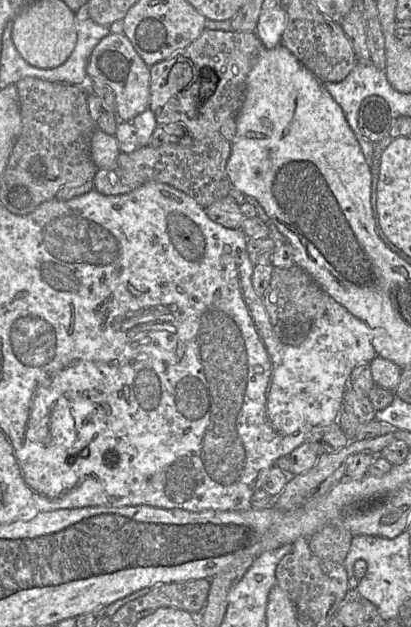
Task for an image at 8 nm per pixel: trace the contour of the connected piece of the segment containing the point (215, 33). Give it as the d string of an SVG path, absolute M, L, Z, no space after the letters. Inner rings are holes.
M205 29L199 38L189 46L151 66L150 109L155 114L158 125L183 125L188 128L194 139L202 139L210 135L220 134L220 128L223 123L230 118L236 118L243 106L246 95L247 79L262 49L265 48L255 32ZM180 56L189 58L192 61L193 76L191 84L182 91L177 91L169 87L168 79L171 69L176 63L186 63L179 60Z

